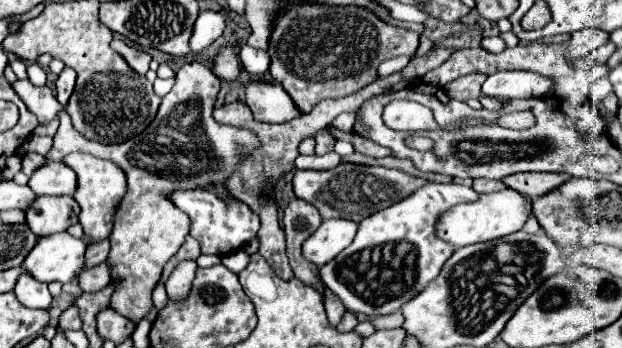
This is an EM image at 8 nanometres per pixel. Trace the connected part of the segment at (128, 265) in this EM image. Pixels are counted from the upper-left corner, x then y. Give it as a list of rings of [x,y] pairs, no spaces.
[[[188,62],[176,72],[174,88],[162,98],[152,124],[132,140],[122,144],[92,142],[74,130],[66,110],[60,112],[60,128],[54,136],[52,150],[46,160],[62,160],[72,152],[86,152],[98,158],[108,158],[120,164],[128,176],[128,192],[118,206],[114,230],[110,234],[112,278],[122,278],[112,294],[112,308],[138,324],[152,308],[152,290],[162,274],[164,264],[180,250],[190,234],[190,220],[180,208],[168,200],[176,190],[198,190],[208,184],[224,184],[260,148],[256,134],[234,136],[232,126],[218,124],[212,118],[214,96],[220,90],[220,80],[212,76],[210,68],[200,62]]]

